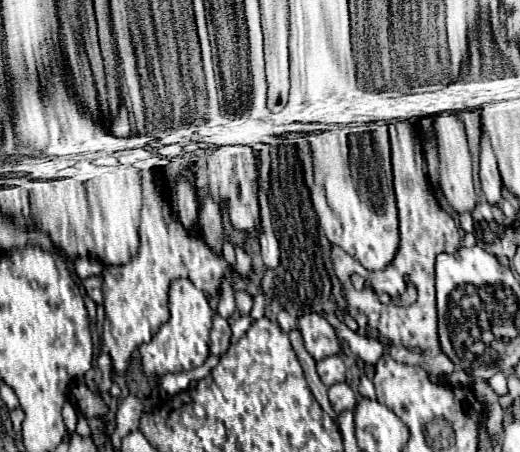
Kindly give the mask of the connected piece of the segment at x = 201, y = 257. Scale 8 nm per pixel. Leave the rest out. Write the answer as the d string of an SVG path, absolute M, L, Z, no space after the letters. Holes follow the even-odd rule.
M144 174L142 186L144 186L144 206L142 206L138 254L130 260L130 264L108 268L102 284L104 308L106 308L102 352L110 356L112 370L118 376L128 372L130 358L138 348L138 344L148 342L150 336L167 322L170 280L190 278L197 288L210 294L220 288L220 282L226 272L226 260L214 256L202 238L188 236L182 224L176 222L168 202L162 198L162 192L156 188L150 174ZM206 266L208 266L208 280L206 280Z

